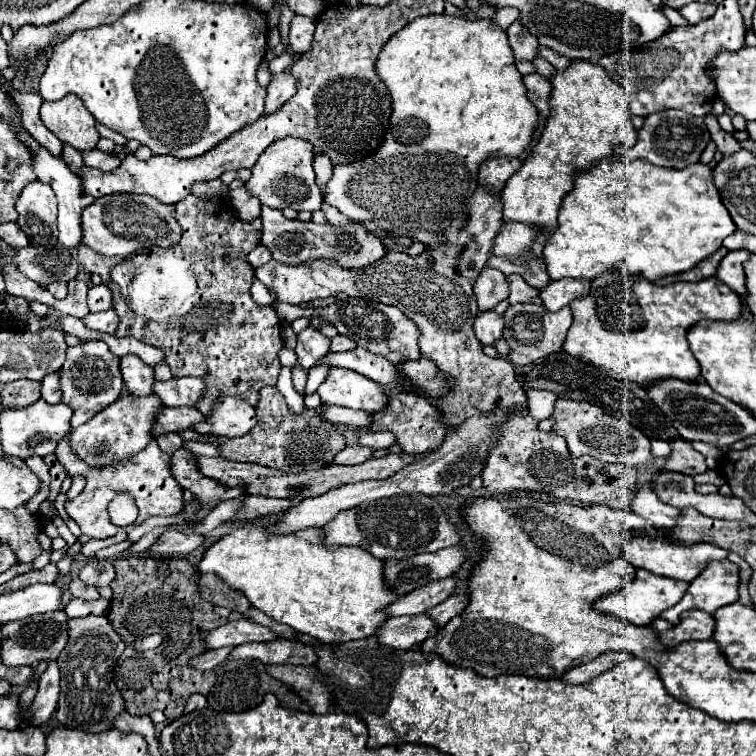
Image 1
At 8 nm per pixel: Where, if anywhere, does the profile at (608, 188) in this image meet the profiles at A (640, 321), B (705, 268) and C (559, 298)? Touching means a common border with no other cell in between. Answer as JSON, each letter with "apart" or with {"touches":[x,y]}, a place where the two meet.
{"A":{"touches":[626,273]},"B":{"touches":[699,261]},"C":{"touches":[571,277]}}

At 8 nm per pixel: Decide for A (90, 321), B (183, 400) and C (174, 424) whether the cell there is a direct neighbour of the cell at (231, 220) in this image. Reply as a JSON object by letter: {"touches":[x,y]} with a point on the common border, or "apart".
{"A":{"touches":[118,319]},"B":{"touches":[199,378]},"C":{"touches":[199,411]}}

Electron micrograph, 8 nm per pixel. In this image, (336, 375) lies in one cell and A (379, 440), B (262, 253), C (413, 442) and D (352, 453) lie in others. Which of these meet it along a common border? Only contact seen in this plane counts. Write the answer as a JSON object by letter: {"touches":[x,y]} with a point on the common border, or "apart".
{"A":"apart","B":"apart","C":{"touches":[382,406]},"D":"apart"}

